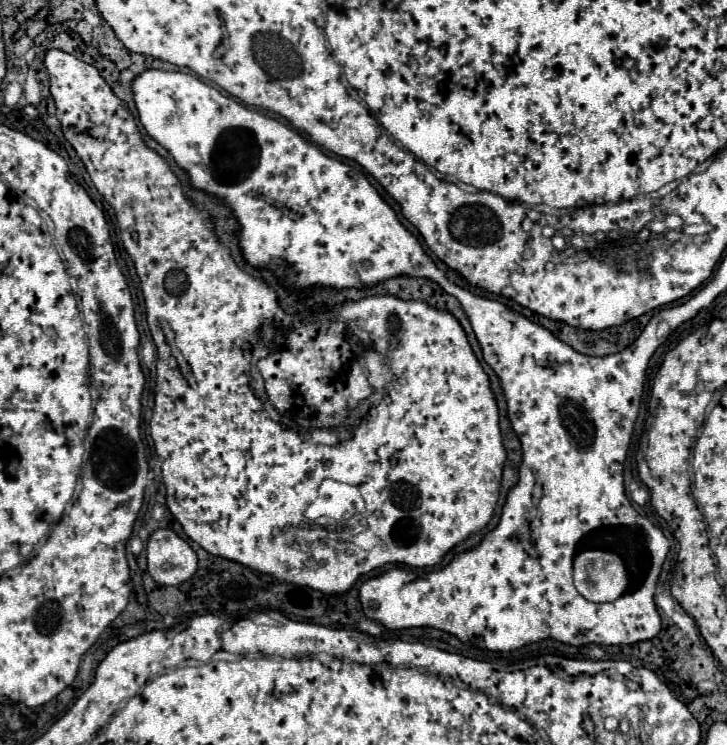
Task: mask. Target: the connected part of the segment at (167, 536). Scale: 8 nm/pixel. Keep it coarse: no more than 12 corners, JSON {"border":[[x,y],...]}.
{"border":[[171,529],[147,543],[149,575],[179,585],[197,571],[197,553]]}

